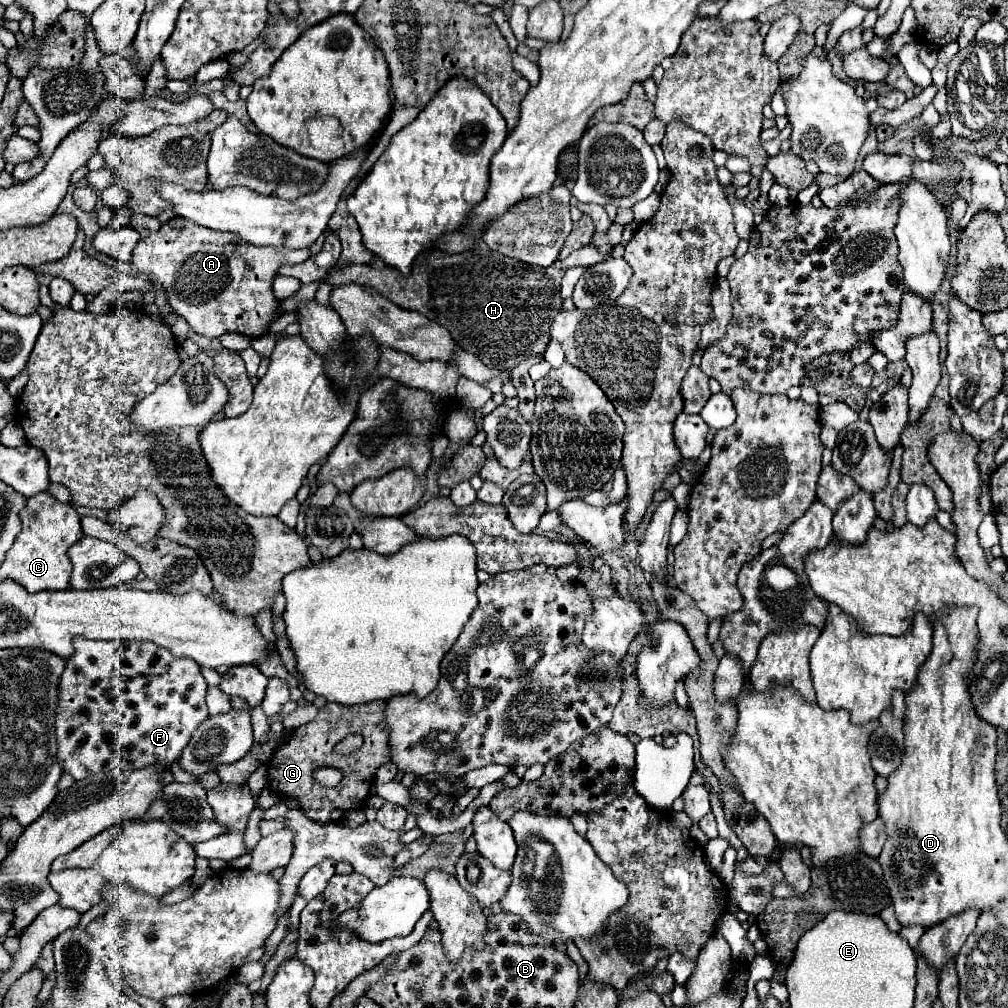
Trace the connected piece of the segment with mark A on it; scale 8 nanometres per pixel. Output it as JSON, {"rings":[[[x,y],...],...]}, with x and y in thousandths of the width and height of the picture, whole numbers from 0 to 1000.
{"rings":[[[172,216],[160,224],[158,230],[140,238],[132,250],[132,268],[146,274],[152,282],[166,288],[170,306],[186,317],[186,321],[205,335],[217,335],[223,329],[235,329],[247,335],[255,335],[267,329],[269,321],[281,312],[279,298],[271,292],[271,278],[277,274],[277,266],[283,262],[297,262],[307,256],[307,248],[289,246],[253,246],[241,240],[233,240],[233,232],[217,230],[193,222],[186,216]]]}

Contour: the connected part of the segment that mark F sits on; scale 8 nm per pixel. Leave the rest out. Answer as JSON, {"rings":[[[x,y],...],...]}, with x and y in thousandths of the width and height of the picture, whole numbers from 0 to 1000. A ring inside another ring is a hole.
{"rings":[[[74,633],[74,651],[70,651],[66,655],[66,663],[61,671],[61,683],[59,683],[59,702],[57,702],[57,714],[55,714],[57,738],[59,738],[57,750],[63,756],[64,766],[68,766],[74,774],[82,774],[96,766],[110,766],[114,762],[136,764],[136,762],[144,762],[144,760],[170,760],[178,752],[180,744],[188,738],[193,722],[197,722],[197,718],[207,712],[203,690],[205,690],[205,677],[199,669],[199,661],[193,659],[193,655],[174,653],[174,651],[170,651],[170,647],[166,647],[164,643],[158,643],[156,639],[150,639],[150,637],[134,637],[134,635],[94,637],[94,635]]]}

